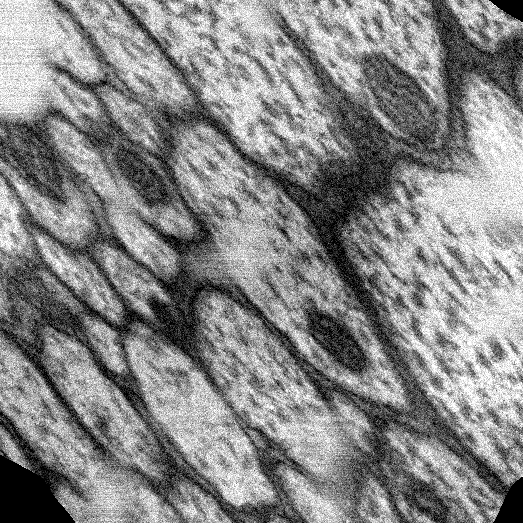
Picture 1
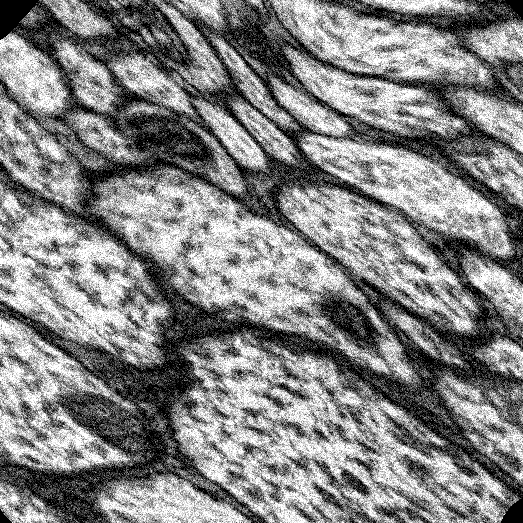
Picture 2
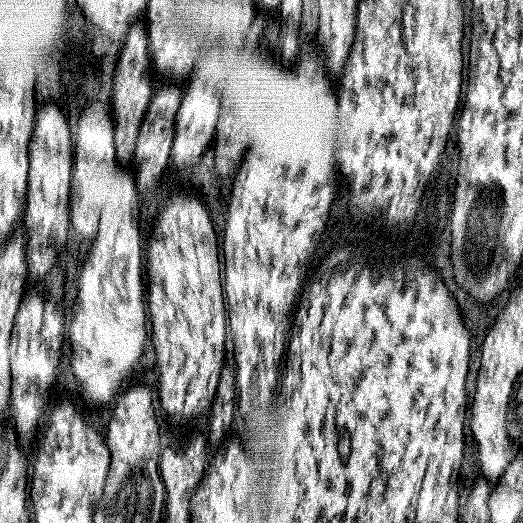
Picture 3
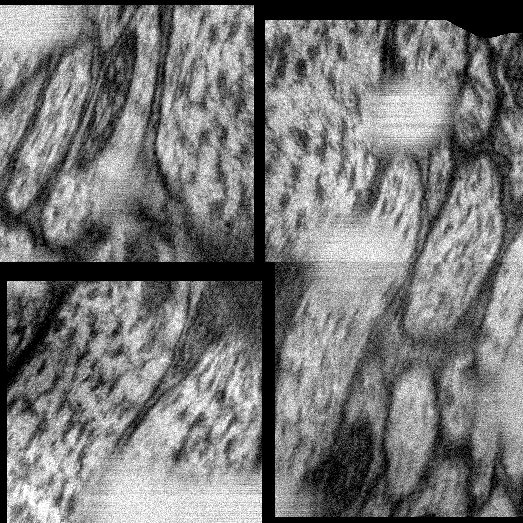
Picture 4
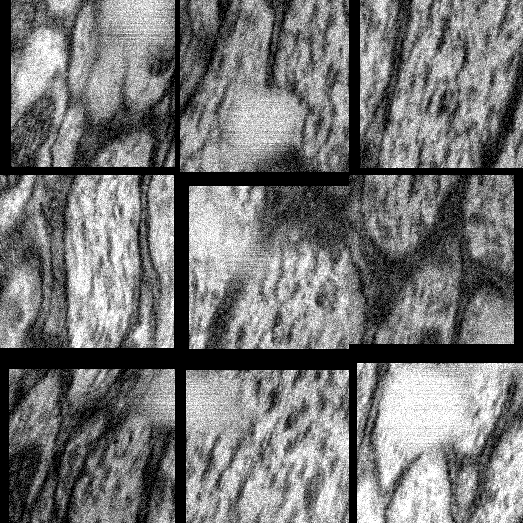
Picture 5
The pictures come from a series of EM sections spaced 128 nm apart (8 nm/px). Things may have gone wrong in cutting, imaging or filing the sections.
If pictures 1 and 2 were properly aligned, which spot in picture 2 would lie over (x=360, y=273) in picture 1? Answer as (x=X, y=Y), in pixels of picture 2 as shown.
(x=272, y=358)

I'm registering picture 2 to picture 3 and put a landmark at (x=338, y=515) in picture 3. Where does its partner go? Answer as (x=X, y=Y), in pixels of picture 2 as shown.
(x=392, y=493)

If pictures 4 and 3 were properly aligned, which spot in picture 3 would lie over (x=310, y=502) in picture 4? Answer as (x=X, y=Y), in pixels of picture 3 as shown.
(x=281, y=25)

